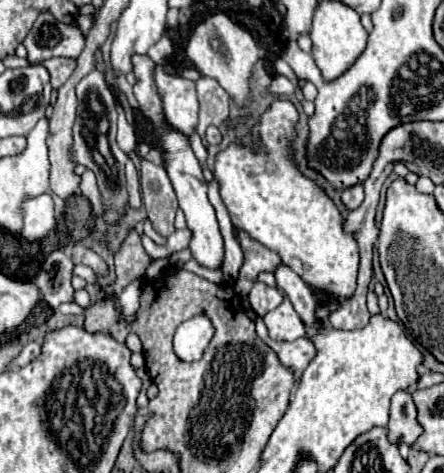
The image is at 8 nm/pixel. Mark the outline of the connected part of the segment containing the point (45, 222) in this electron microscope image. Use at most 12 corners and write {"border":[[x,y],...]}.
{"border":[[51,194],[25,198],[21,238],[39,242],[55,230]]}

